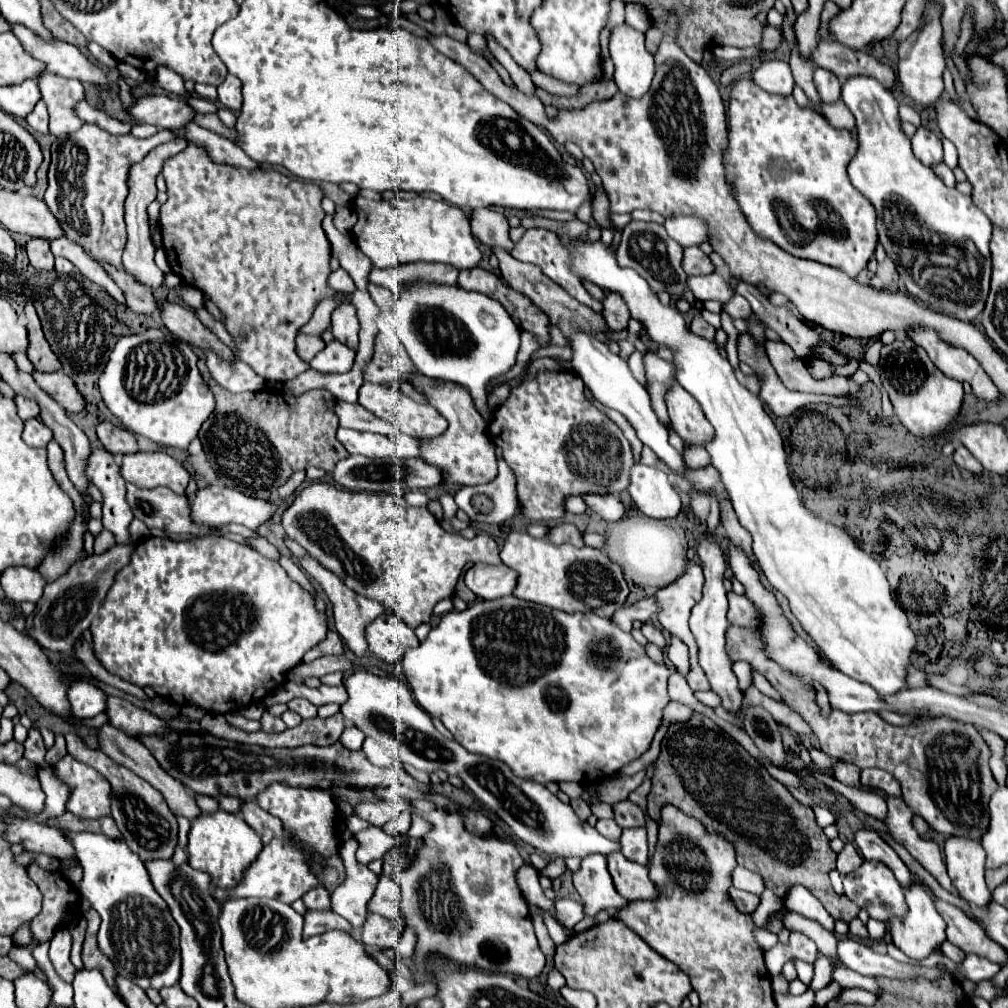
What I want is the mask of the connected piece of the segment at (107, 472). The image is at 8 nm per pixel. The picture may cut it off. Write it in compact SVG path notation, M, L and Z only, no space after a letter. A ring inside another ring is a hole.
M92 450L88 468L86 468L88 480L100 488L104 496L102 506L102 522L104 528L114 534L116 544L130 544L130 532L128 526L132 522L132 512L126 504L126 482L120 476L120 466L112 462L112 454L106 450Z

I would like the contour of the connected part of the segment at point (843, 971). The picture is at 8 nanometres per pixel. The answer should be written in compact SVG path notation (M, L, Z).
M834 964L834 974L832 980L838 982L842 988L862 988L862 990L870 990L870 992L878 992L880 988L876 986L878 982L874 978L866 978L860 974L850 972L848 968L844 968L842 964Z

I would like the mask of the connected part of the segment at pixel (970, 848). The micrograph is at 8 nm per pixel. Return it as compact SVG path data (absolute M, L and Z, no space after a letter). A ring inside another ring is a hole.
M948 838L946 846L946 866L948 876L960 894L970 904L988 906L992 902L992 894L984 882L984 848L982 844L974 840L962 840L962 838Z

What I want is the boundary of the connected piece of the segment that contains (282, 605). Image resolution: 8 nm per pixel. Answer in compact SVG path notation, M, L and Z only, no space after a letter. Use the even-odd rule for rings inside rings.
M150 536L136 544L136 548L130 556L130 562L116 574L112 588L108 590L106 598L100 604L98 616L90 624L90 632L92 632L94 654L110 674L116 674L118 678L122 678L130 684L136 684L140 688L150 686L158 696L172 698L180 706L192 704L192 706L200 706L206 712L228 714L228 712L236 712L236 710L248 706L250 702L258 702L264 696L268 696L270 692L274 692L286 680L284 678L286 672L290 668L294 668L298 662L302 662L302 656L312 646L316 646L320 640L324 640L324 636L328 634L328 618L326 618L326 614L320 614L316 610L314 598L306 590L302 590L284 572L284 568L278 562L264 558L262 554L258 554L256 550L252 550L248 546L242 546L230 538L218 538L218 536L180 540L180 542L170 540L170 538Z

